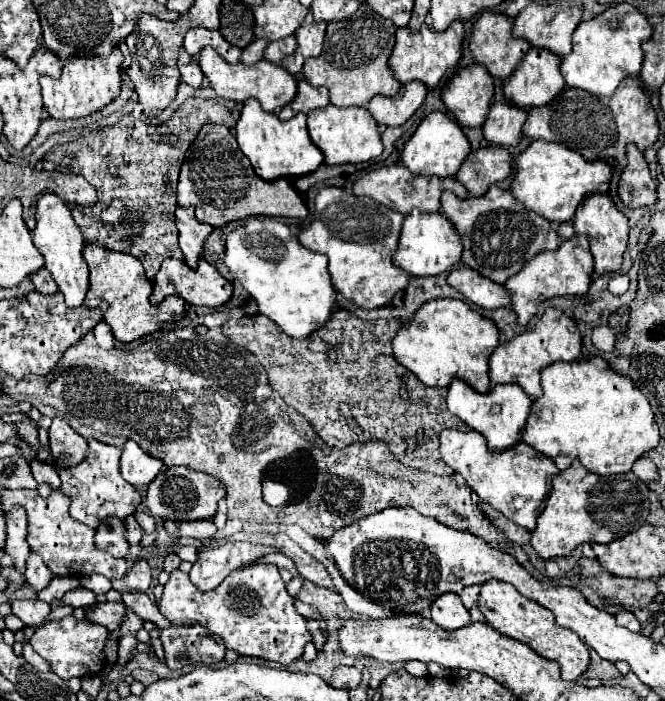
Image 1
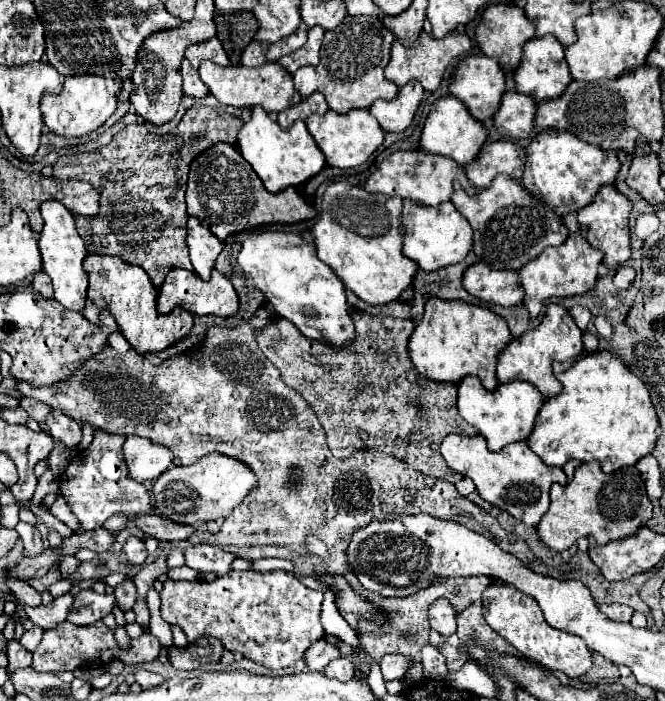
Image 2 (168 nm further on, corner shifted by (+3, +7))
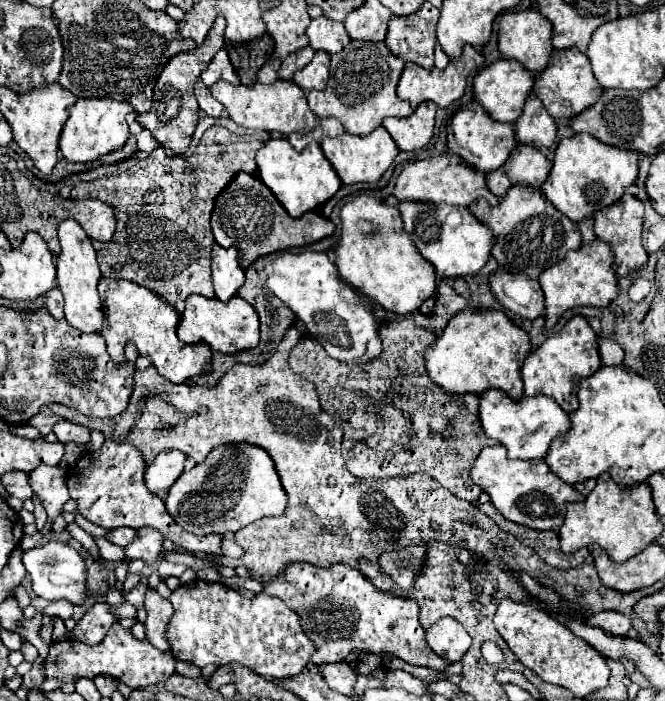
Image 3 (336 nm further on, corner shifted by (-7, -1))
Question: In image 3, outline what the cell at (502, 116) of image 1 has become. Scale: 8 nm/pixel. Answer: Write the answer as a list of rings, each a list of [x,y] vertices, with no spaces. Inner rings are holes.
[[[532,97],[524,105],[524,113],[514,123],[516,139],[526,145],[534,145],[538,149],[552,147],[556,139],[556,123],[544,109],[538,97]]]

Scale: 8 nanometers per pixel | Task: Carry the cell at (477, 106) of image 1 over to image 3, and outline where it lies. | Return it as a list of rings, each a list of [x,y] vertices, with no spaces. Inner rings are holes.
[[[498,59],[496,63],[482,69],[474,77],[476,101],[490,113],[490,117],[496,117],[496,121],[504,123],[514,123],[520,117],[526,99],[532,95],[532,87],[534,87],[534,75],[528,73],[528,69],[524,69],[514,59]]]

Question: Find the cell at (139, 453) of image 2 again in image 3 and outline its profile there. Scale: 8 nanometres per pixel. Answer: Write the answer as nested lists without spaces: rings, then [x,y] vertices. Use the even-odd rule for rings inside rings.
[[[178,449],[158,453],[154,463],[150,467],[146,467],[146,487],[152,493],[168,491],[172,487],[172,483],[184,471],[184,461],[186,461],[186,455]]]

